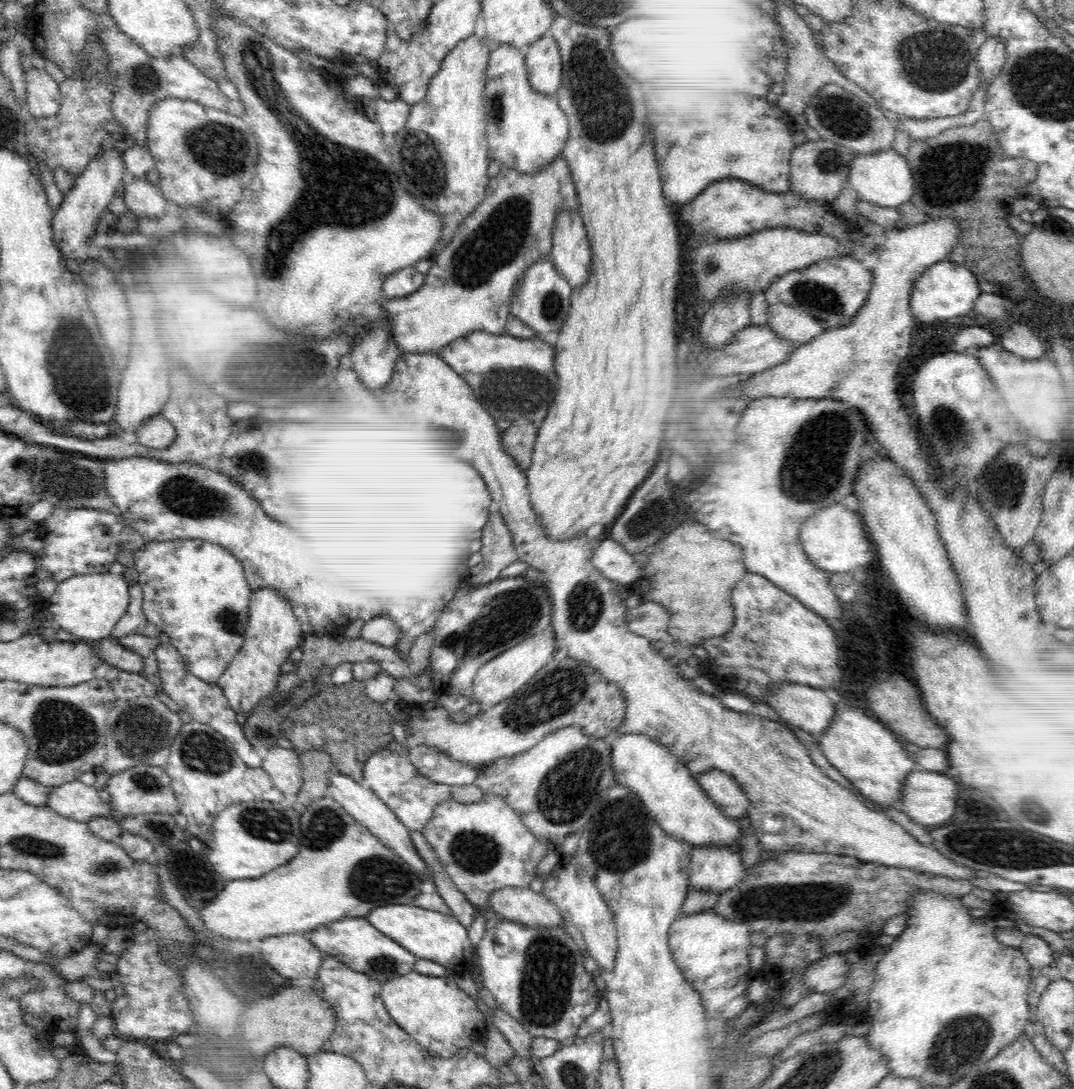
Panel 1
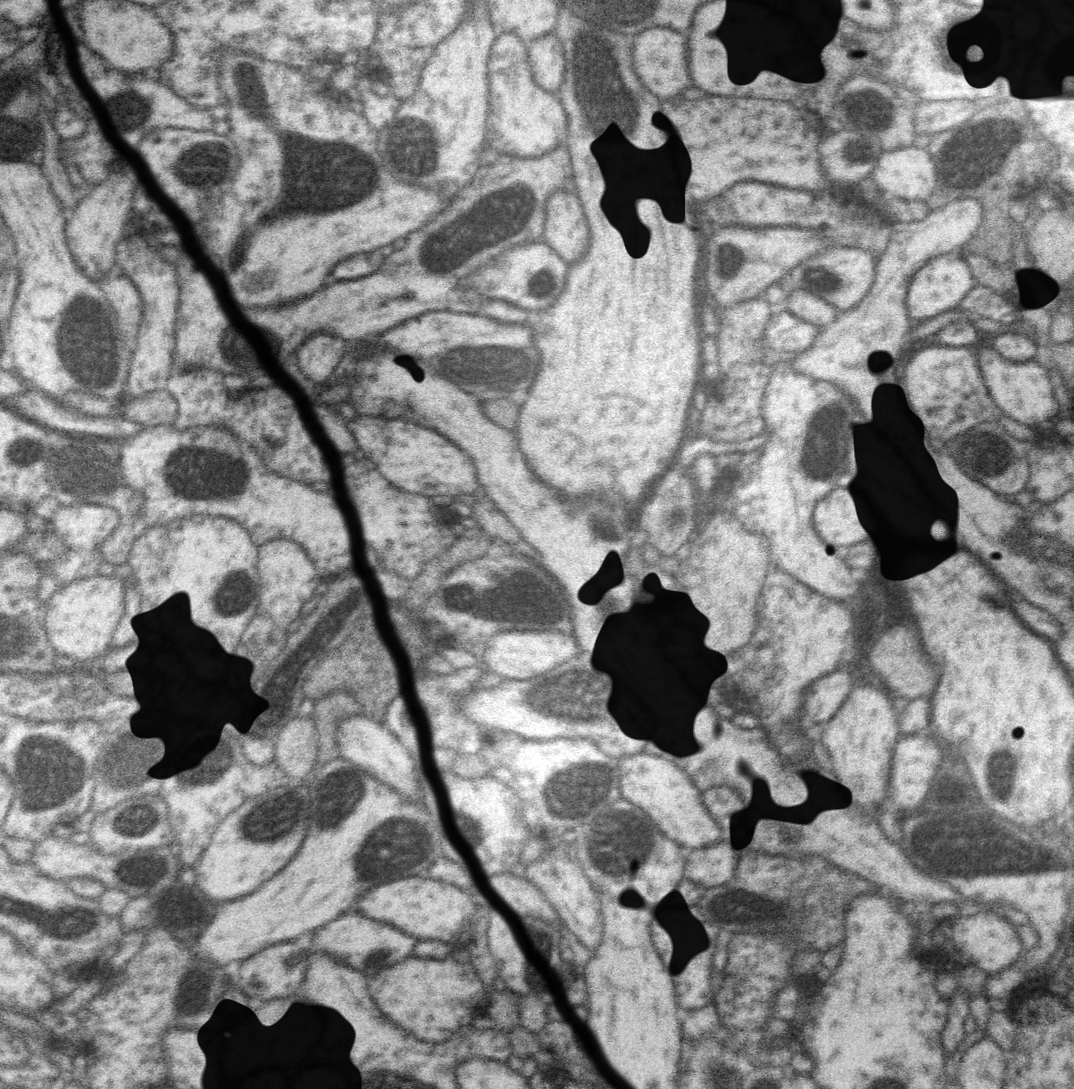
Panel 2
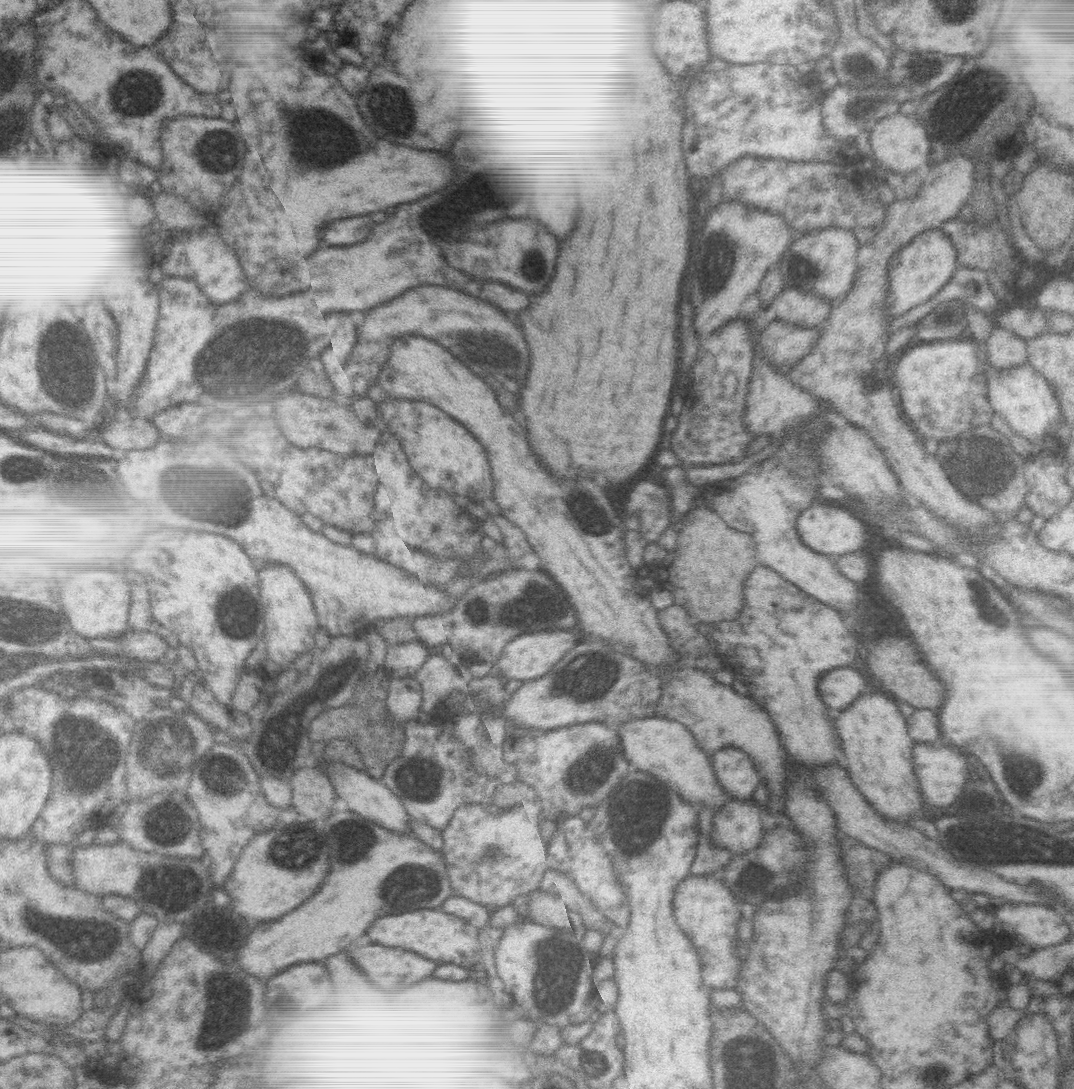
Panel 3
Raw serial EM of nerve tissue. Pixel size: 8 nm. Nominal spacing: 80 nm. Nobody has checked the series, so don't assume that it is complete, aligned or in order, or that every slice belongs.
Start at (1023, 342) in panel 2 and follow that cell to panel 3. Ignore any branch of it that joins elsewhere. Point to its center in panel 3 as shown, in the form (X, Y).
(1003, 350)

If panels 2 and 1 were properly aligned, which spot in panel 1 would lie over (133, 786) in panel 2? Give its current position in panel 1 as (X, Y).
(146, 751)

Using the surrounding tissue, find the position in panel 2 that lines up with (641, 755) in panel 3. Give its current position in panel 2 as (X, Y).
(630, 788)

